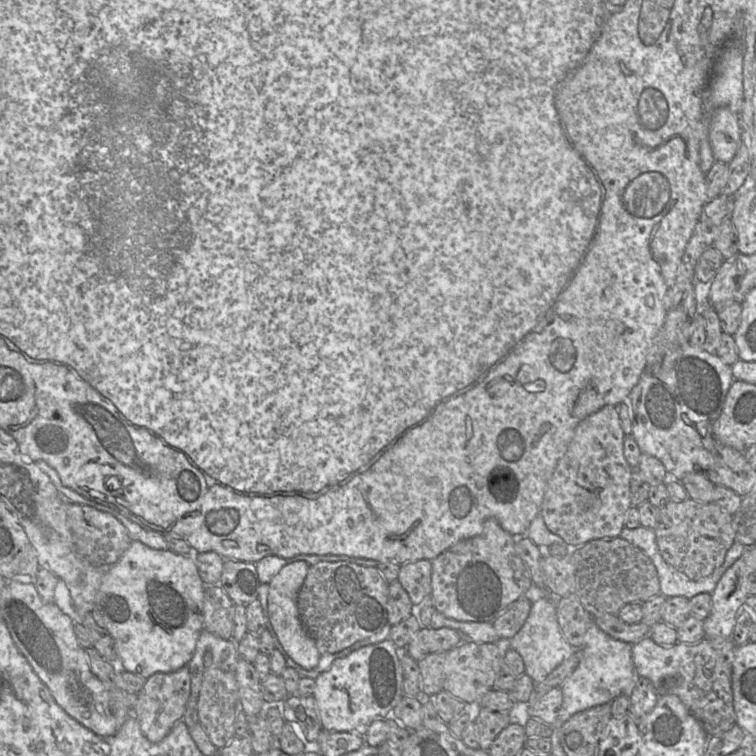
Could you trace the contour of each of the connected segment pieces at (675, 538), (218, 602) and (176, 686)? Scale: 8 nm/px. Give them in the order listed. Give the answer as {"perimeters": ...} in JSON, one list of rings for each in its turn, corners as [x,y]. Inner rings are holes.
{"perimeters":[[[[690,498],[681,501],[668,499],[658,508],[654,528],[661,556],[691,580],[709,576],[721,567],[735,541],[732,516],[713,502],[701,503]]],[[[219,584],[205,585],[203,629],[222,639],[232,639],[233,606],[234,603]]],[[[188,667],[170,673],[156,673],[146,679],[143,688],[137,693],[132,714],[139,722],[144,736],[152,743],[161,741],[180,721],[185,712],[191,693],[191,677]]]]}

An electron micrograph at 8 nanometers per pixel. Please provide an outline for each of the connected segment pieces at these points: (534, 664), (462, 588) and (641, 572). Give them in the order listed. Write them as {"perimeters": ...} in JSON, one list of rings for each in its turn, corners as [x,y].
{"perimeters":[[[[552,595],[541,596],[532,603],[530,613],[521,629],[510,639],[500,639],[496,642],[500,649],[500,660],[508,649],[514,649],[521,656],[525,674],[533,682],[543,681],[565,659],[570,657],[577,649],[573,648],[564,638],[559,627],[555,602],[557,598]]],[[[489,518],[479,535],[457,542],[431,560],[431,598],[436,611],[461,622],[492,623],[509,605],[524,597],[532,586],[532,581],[516,551],[516,539],[503,529],[495,518]]],[[[621,537],[601,538],[570,550],[574,565],[575,594],[593,617],[617,615],[628,603],[644,603],[660,594],[657,570],[651,559],[638,547]]]]}

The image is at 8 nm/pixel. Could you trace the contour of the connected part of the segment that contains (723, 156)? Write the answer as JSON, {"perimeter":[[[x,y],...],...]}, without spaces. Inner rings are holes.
{"perimeter":[[[725,107],[717,108],[710,118],[708,140],[715,161],[729,164],[741,140],[739,115]]]}

